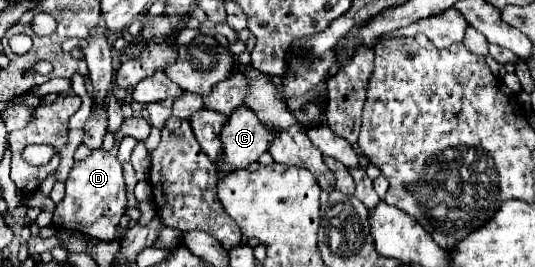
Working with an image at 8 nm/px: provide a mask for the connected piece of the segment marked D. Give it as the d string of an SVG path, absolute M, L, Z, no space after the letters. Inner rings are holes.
M116 148L110 152L94 150L84 162L76 162L68 180L66 196L54 210L54 226L74 234L88 234L100 240L116 238L116 224L126 208L126 186L122 176L122 166L116 160Z

